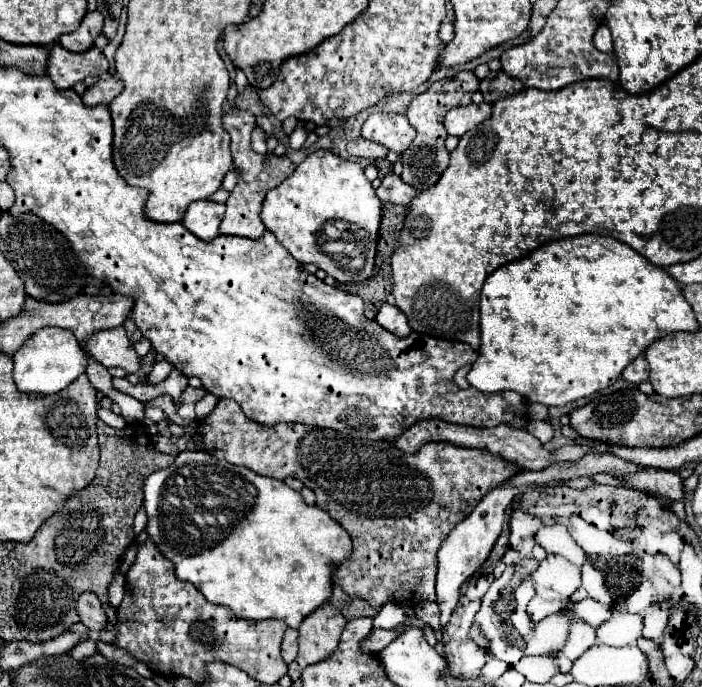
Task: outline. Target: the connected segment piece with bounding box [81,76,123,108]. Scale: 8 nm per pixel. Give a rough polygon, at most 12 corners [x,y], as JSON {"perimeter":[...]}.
{"perimeter":[[113,76],[81,96],[85,106],[109,104],[123,90]]}

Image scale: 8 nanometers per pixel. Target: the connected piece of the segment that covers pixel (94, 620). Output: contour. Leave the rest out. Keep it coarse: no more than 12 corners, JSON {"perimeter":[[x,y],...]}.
{"perimeter":[[93,592],[77,602],[81,622],[95,632],[105,630],[107,614]]}

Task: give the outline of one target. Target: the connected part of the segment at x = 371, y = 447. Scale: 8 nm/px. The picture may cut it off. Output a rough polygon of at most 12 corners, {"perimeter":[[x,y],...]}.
{"perimeter":[[249,420],[203,450],[315,492],[353,540],[333,570],[381,608],[435,602],[437,550],[521,472],[497,454]]}

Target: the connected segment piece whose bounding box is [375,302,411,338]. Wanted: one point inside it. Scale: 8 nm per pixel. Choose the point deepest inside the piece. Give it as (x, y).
(389, 317)

